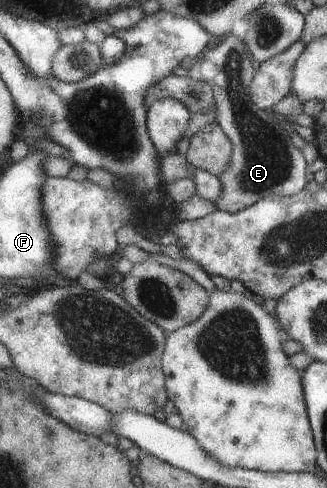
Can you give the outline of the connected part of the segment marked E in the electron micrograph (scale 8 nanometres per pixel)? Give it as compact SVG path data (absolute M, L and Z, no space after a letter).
M234 33L218 40L214 46L204 51L197 62L189 69L188 76L192 79L209 83L215 91L217 113L216 121L220 127L231 137L234 149L231 164L228 169L219 175L223 183L222 193L215 201L216 209L230 213L236 213L255 204L257 201L271 195L291 196L302 191L308 185L308 163L304 157L304 151L298 149L292 143L292 137L286 133L279 117L273 115L269 110L260 109L255 105L251 97L250 85L256 75L257 69L252 65L252 54L245 44L245 37L238 37Z

